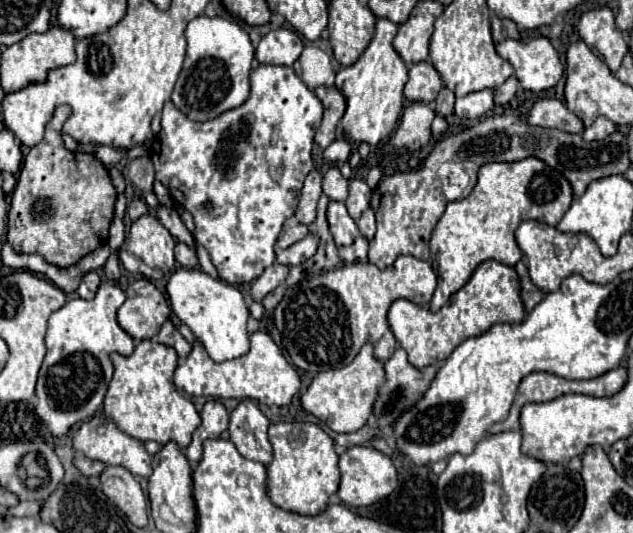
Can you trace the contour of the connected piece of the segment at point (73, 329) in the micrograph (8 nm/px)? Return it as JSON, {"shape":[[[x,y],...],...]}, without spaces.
{"shape":[[[101,282],[95,298],[83,300],[83,298],[73,298],[67,300],[65,306],[55,310],[49,316],[49,326],[47,326],[47,356],[43,360],[43,366],[39,370],[39,380],[37,380],[37,416],[45,424],[49,432],[55,436],[63,436],[73,424],[83,422],[95,414],[95,410],[101,406],[103,396],[107,392],[107,386],[113,376],[113,364],[109,354],[119,352],[123,356],[129,356],[135,348],[133,338],[119,326],[117,322],[117,310],[125,302],[125,292],[113,284],[113,282]]]}

